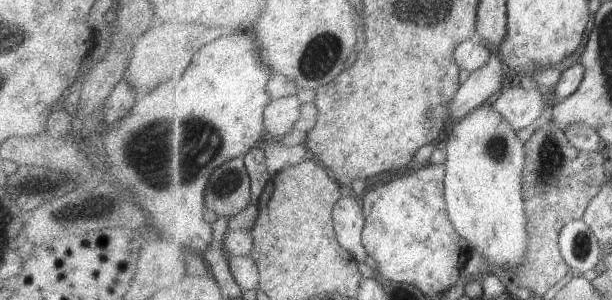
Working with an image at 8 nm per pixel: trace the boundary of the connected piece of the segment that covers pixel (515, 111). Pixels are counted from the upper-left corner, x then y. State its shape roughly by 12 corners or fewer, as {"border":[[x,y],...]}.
{"border":[[510,82],[491,105],[516,131],[547,107],[545,91]]}

